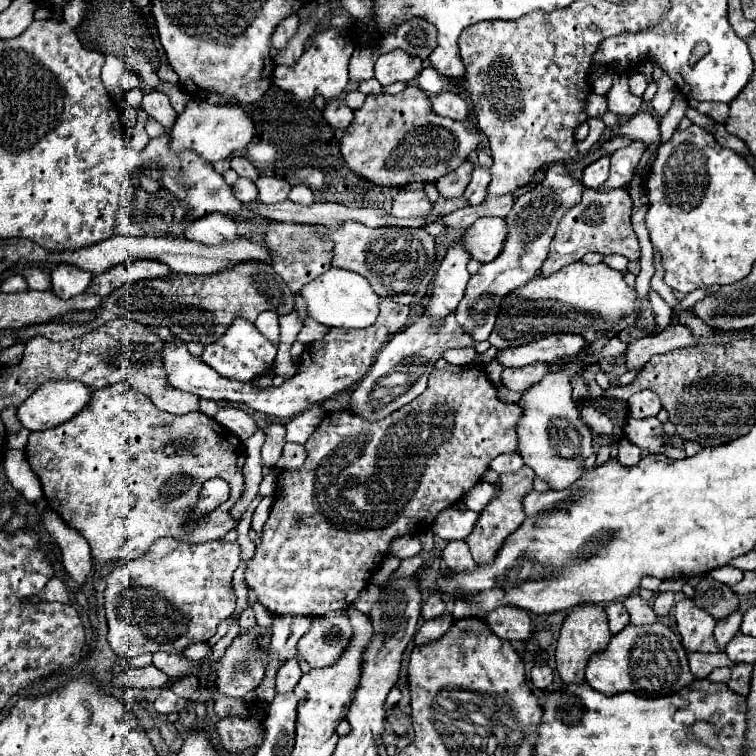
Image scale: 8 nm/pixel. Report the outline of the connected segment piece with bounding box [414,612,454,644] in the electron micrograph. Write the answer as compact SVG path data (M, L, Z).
M444 612L444 614L438 616L438 618L426 620L426 622L422 624L422 628L418 630L418 634L414 636L414 642L416 642L416 644L428 644L428 642L438 640L438 638L444 634L444 630L450 628L452 622L454 622L454 618L452 618L450 612Z

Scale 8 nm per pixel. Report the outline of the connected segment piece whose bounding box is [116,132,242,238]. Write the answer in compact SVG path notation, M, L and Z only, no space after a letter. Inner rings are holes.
M164 132L158 138L152 138L146 148L140 152L142 166L138 176L134 178L134 194L132 200L120 208L116 234L126 236L154 236L154 238L182 238L184 230L196 222L196 218L204 218L210 212L222 214L238 214L242 210L242 202L234 196L232 188L224 182L224 178L208 166L200 156L192 152L182 152L174 156L168 150L170 136Z

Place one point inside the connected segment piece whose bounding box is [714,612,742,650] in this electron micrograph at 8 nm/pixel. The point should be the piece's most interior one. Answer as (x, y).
(725, 629)

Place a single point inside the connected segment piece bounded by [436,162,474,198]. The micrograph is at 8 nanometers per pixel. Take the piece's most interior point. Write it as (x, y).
(453, 184)

